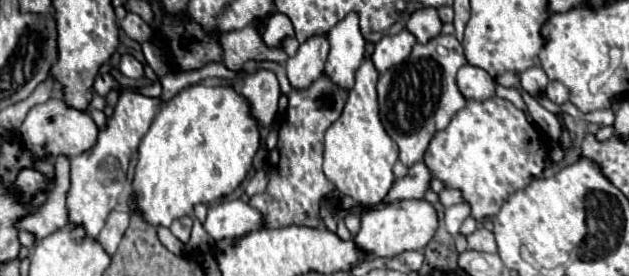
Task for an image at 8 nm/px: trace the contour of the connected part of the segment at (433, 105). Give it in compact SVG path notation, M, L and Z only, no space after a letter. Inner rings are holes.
M438 35L426 45L416 43L412 53L400 65L388 69L378 79L380 119L386 133L400 147L400 161L410 167L424 159L430 139L436 131L448 127L450 119L466 105L464 95L456 87L456 71L466 63L462 45L452 35ZM438 45L446 47L450 55L440 55Z

